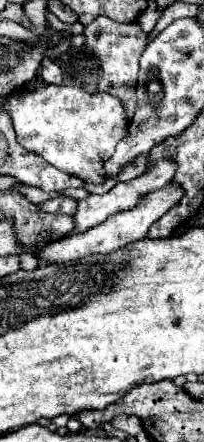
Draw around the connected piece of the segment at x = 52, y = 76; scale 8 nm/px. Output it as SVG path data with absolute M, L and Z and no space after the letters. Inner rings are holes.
M42 59L42 67L40 67L40 75L44 79L44 83L52 83L52 85L62 85L62 71L60 67L52 61L52 59Z

